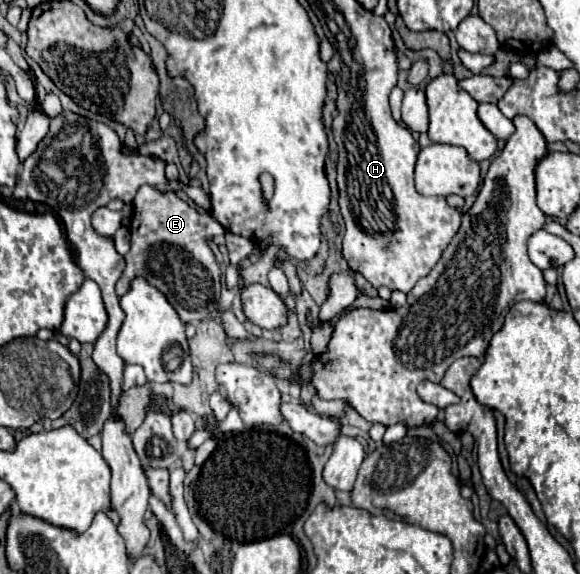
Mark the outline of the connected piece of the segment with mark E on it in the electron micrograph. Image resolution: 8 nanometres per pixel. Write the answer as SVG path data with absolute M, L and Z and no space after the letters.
M141 186L133 200L133 218L131 218L131 250L125 254L127 266L117 282L117 294L123 296L135 278L143 278L151 286L155 286L161 294L165 294L167 302L177 310L179 318L183 322L195 322L203 320L217 308L217 300L221 294L221 282L219 282L219 266L215 262L215 256L207 244L207 238L215 234L225 234L225 228L217 224L209 214L199 214L193 206L189 206L185 200L181 200L175 192L159 192L153 186Z

